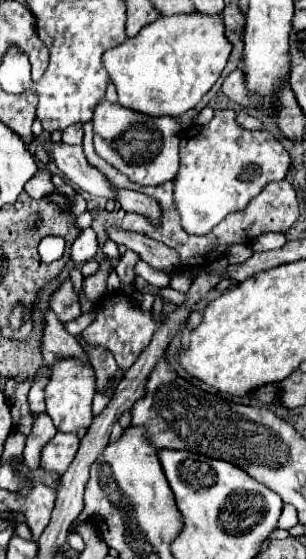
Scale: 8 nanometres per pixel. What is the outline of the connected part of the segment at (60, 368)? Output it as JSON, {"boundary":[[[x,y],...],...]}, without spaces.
{"boundary":[[[60,360],[52,366],[52,378],[46,386],[46,412],[54,420],[58,432],[78,434],[80,428],[88,430],[92,424],[92,398],[94,398],[94,372],[78,360]]]}

